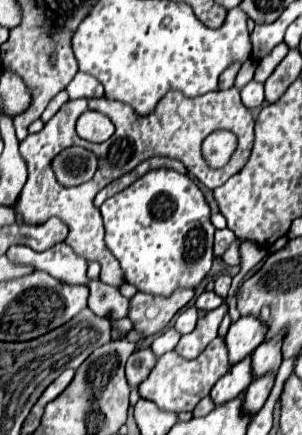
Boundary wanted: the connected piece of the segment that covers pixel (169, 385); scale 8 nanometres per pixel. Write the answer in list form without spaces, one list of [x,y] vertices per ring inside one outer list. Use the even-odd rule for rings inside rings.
[[[216,337],[212,343],[208,343],[208,347],[196,359],[188,361],[188,359],[176,355],[174,351],[160,357],[156,367],[148,375],[148,379],[144,379],[138,385],[138,395],[140,395],[140,399],[154,401],[160,409],[166,409],[166,411],[174,411],[174,413],[192,411],[202,397],[210,395],[210,389],[214,387],[214,383],[224,373],[228,373],[228,369],[230,369],[230,361],[228,361],[228,351],[226,351],[224,339]]]

